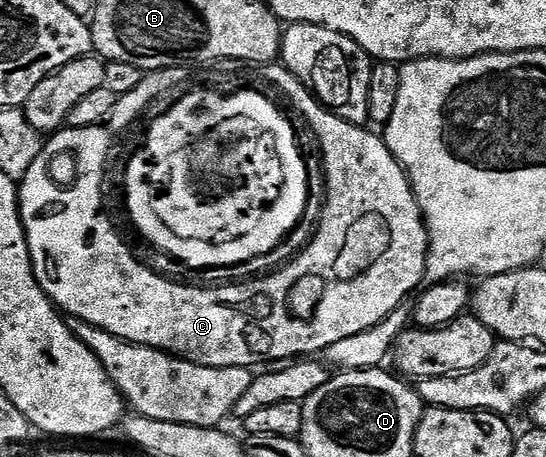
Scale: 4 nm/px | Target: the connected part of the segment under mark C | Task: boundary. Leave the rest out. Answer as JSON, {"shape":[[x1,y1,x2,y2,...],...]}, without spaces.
{"shape":[[273,62,265,64,259,69,260,76,268,84,273,84,280,92,288,95,288,100,304,115,306,123,312,127,316,140,320,143,320,152,324,155,324,209,320,212,320,229,312,236,312,241,285,266,277,272,269,271,261,275,260,280,252,284,236,282,228,284,225,288,187,288,176,280,167,280,159,276,152,268,139,264,132,257,130,249,124,245,124,240,112,229,112,224,100,213,100,191,104,188,104,167,108,164,108,151,112,148,112,132,108,126,95,124,89,128,63,127,58,132,53,132,43,141,38,158,34,158,34,164,30,170,26,170,24,179,18,184,18,203,20,205,20,221,24,224,24,236,28,240,28,253,32,259,32,273,40,284,48,299,61,313,67,314,73,320,81,320,95,328,106,330,123,340,129,340,132,344,141,344,151,348,160,348,164,352,171,352,173,356,180,356,183,360,189,360,202,366,218,366,219,368,250,368,252,364,261,363,266,359,291,359,306,358,311,354,321,353,342,339,351,335,360,334,370,330,398,307,402,301,411,297,417,291,416,286,425,277,424,266,428,257,428,232,424,229,424,217,420,215,420,207,416,201,416,195,412,193,412,184,404,172,404,168,390,154,390,150,384,144,379,135,367,132,367,127,359,124,351,124,342,118,338,118,328,111,312,94,312,90,300,81,290,69,283,63]]}

